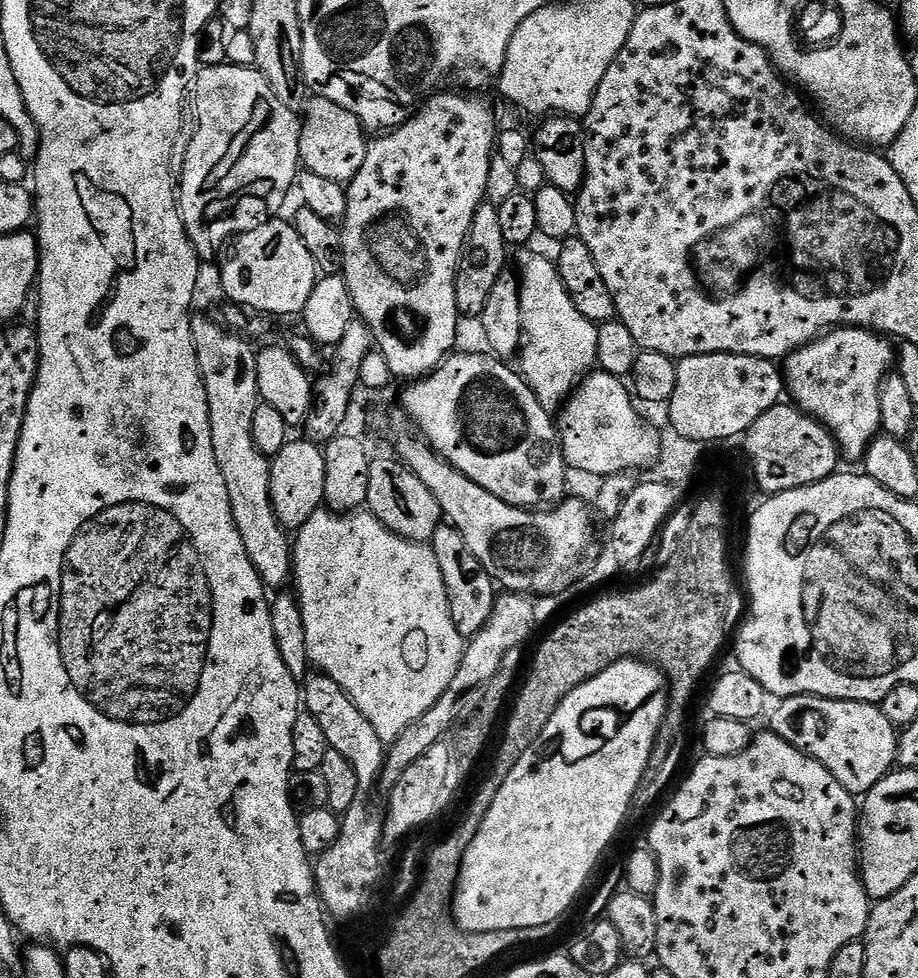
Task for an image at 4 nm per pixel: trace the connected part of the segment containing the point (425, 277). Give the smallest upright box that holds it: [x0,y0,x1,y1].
[340,90,498,382]

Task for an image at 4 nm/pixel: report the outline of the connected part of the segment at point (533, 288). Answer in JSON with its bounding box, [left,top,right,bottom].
[518,250,598,414]

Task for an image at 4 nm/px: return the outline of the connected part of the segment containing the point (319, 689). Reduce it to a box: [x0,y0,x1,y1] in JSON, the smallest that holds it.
[302,674,386,793]

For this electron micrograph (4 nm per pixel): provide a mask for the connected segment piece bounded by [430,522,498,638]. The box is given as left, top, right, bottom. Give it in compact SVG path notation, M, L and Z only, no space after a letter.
M441 523L440 529L430 541L434 550L434 558L438 558L438 566L442 570L442 578L446 582L446 594L450 602L450 614L454 618L454 626L458 626L461 636L471 638L477 636L490 614L494 610L498 599L498 585L491 574L474 558L470 546L466 546L466 538L451 523Z

